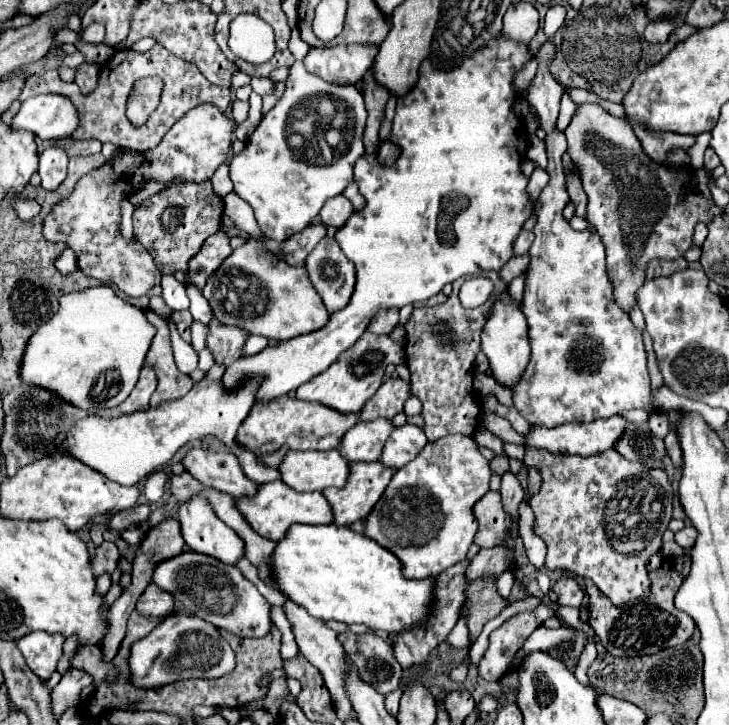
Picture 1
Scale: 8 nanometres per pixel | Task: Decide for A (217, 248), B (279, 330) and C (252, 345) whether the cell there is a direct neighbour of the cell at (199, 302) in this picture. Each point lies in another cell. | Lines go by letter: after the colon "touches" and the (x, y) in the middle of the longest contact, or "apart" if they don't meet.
A: touches (194, 285)
B: touches (207, 302)
C: apart

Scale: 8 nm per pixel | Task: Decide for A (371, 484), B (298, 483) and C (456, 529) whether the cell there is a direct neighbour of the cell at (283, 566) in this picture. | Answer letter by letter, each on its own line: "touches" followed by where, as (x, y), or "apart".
A: touches (340, 525)
B: apart
C: touches (396, 557)

